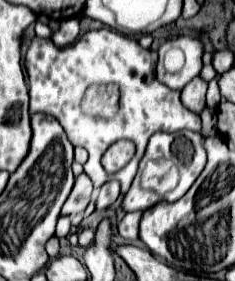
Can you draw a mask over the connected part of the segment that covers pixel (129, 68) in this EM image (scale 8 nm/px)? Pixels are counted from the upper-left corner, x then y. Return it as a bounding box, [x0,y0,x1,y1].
[26,28,200,195]

